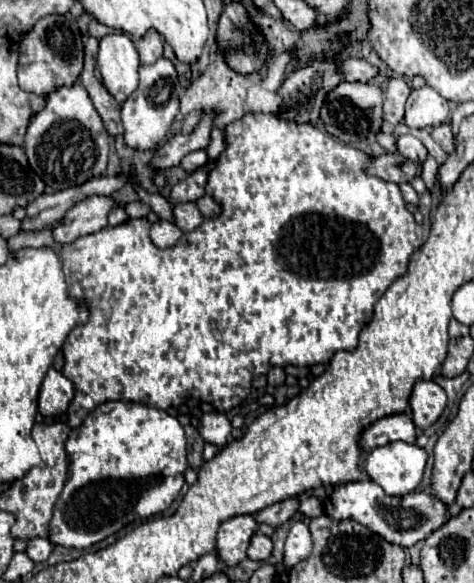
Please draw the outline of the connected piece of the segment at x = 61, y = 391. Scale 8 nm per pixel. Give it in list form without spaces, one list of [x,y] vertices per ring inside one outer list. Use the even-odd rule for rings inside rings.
[[[54,367],[48,369],[40,395],[38,395],[38,411],[42,415],[62,415],[66,413],[70,401],[74,399],[74,385]]]

